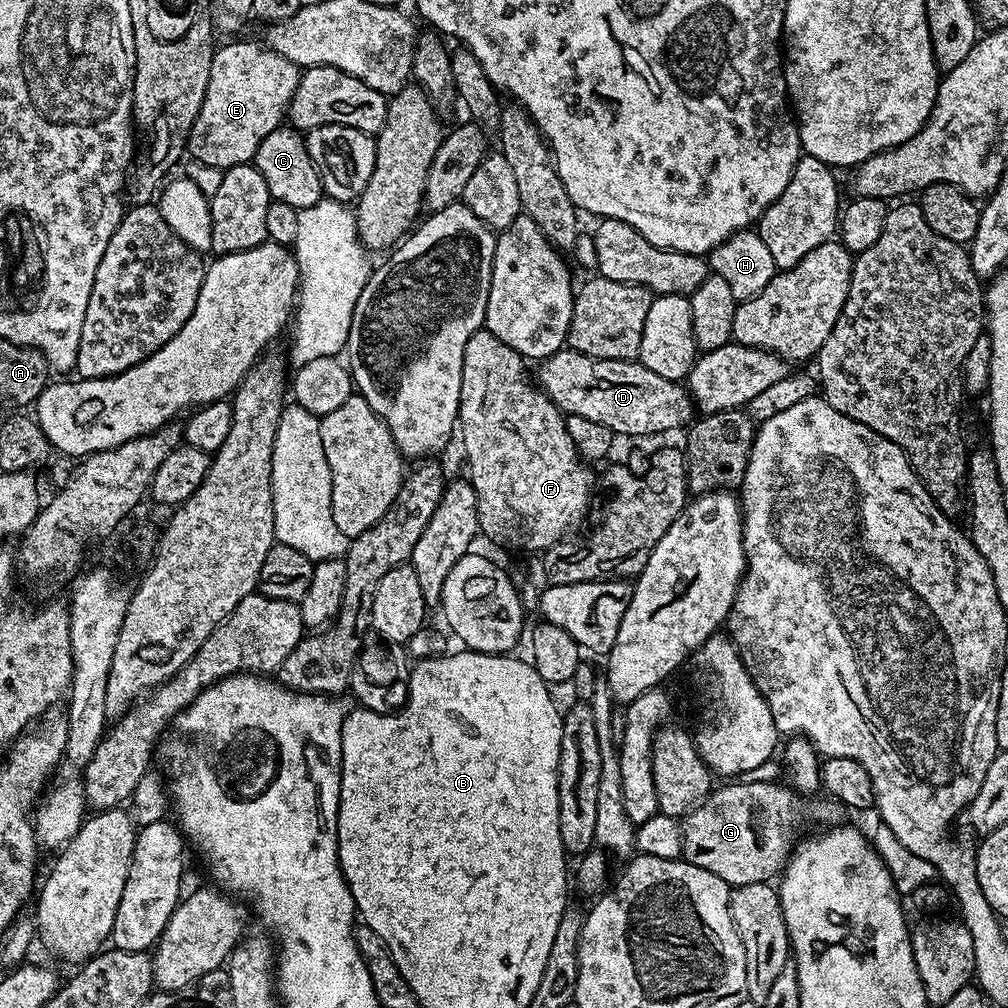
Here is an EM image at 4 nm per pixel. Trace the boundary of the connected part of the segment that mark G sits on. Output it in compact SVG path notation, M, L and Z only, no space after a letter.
M756 778L728 782L725 783L728 784L725 788L717 787L693 812L683 817L680 830L684 847L683 859L694 866L702 866L702 870L710 870L710 874L718 874L718 878L722 878L722 882L726 882L733 889L747 884L775 881L783 873L784 865L787 864L794 847L792 831L796 828L796 815L800 812L800 804L796 801L797 793L783 783L771 784L768 780L752 779Z

